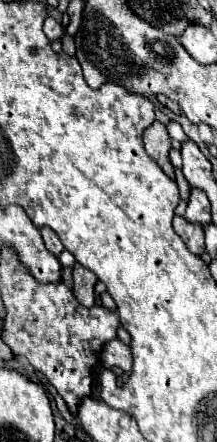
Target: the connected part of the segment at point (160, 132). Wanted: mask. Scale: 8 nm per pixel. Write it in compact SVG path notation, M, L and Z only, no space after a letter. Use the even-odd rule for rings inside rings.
M154 122L152 126L148 126L144 130L144 146L146 146L146 154L164 170L166 176L170 176L174 180L174 166L168 158L168 150L170 150L170 136L164 124Z

